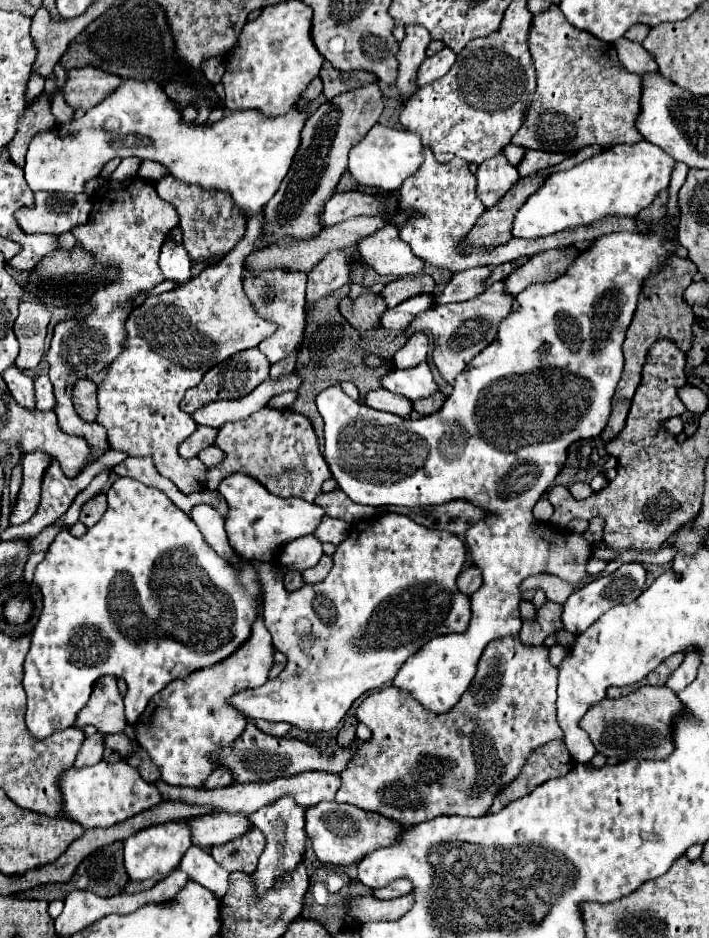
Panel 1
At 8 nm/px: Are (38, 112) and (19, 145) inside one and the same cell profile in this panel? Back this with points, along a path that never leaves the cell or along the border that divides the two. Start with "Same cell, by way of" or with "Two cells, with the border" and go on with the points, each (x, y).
Same cell, by way of (33, 129)

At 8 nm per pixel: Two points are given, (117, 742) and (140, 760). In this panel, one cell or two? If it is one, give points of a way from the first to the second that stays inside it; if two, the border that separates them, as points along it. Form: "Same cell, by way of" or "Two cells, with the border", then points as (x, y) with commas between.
Two cells, with the border (122, 760), (125, 760), (132, 753), (131, 740), (129, 739), (129, 737), (127, 737), (127, 734), (123, 732)

